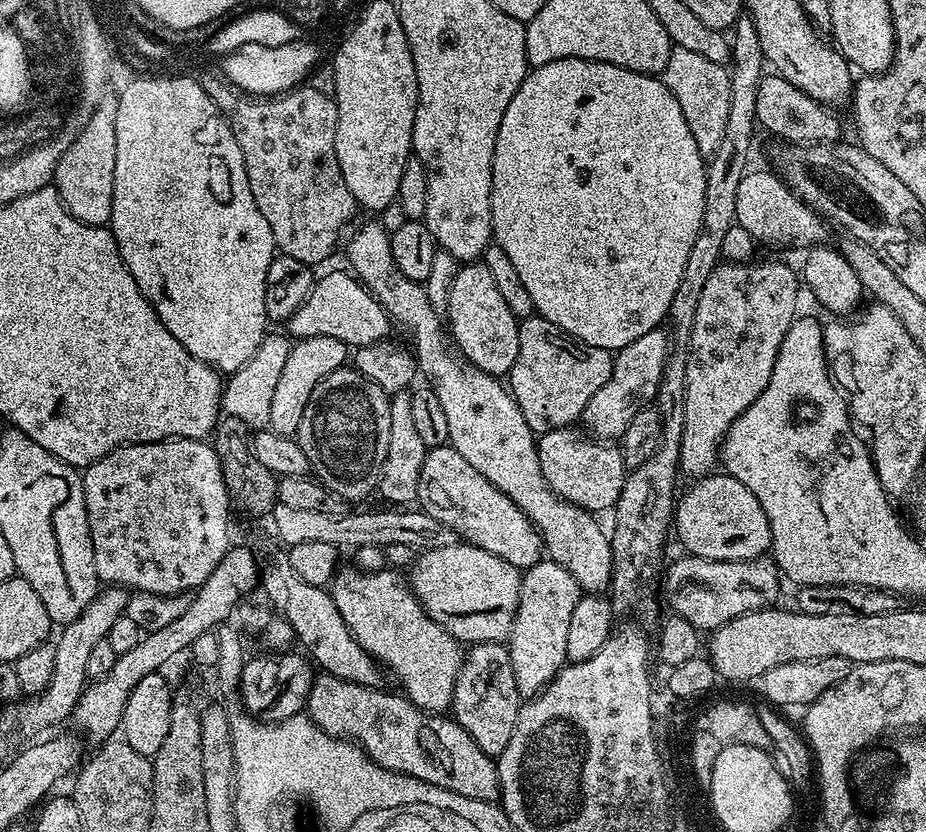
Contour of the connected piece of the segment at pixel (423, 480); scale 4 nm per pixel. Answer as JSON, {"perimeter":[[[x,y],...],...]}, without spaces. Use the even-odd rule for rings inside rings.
{"perimeter":[[[450,446],[428,450],[418,478],[416,500],[422,511],[438,518],[438,522],[456,533],[461,541],[498,554],[498,558],[510,562],[510,566],[523,570],[542,558],[540,531],[532,525],[532,520]]]}

